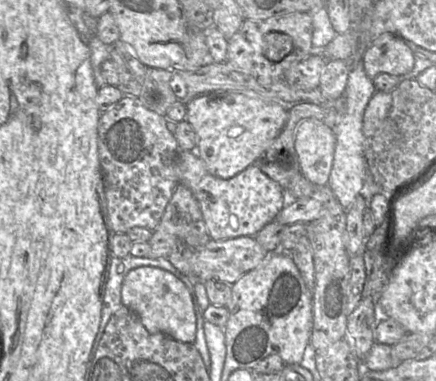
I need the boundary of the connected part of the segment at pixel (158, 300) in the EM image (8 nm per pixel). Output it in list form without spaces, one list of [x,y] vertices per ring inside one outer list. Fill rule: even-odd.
[[[151,266],[130,270],[122,282],[121,302],[137,315],[149,333],[162,333],[182,343],[194,343],[196,314],[191,294],[170,272]]]

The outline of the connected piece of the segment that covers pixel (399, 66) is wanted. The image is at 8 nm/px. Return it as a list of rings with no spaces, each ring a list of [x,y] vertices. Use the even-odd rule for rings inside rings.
[[[383,33],[374,39],[362,60],[370,79],[382,73],[402,76],[413,69],[415,62],[414,53],[405,40],[392,33]]]

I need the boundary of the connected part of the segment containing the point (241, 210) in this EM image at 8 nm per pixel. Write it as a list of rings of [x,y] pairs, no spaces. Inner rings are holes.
[[[180,151],[177,160],[178,181],[184,184],[199,204],[210,239],[222,241],[240,236],[256,236],[288,201],[286,191],[265,175],[256,165],[250,165],[229,179],[211,175],[204,163],[192,151]]]

